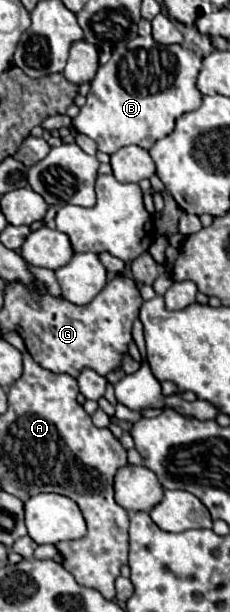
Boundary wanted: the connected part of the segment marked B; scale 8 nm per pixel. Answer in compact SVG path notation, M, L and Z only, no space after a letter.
M136 36L134 40L126 42L122 50L114 50L112 58L98 68L94 80L90 82L86 104L80 108L80 114L72 118L72 126L78 134L86 134L88 138L92 138L98 150L106 154L114 154L116 150L128 144L136 144L144 150L150 150L156 140L168 136L174 130L178 116L192 112L200 106L202 94L196 88L196 76L200 68L202 60L192 50L186 50L178 44L164 46L158 44L154 38Z

